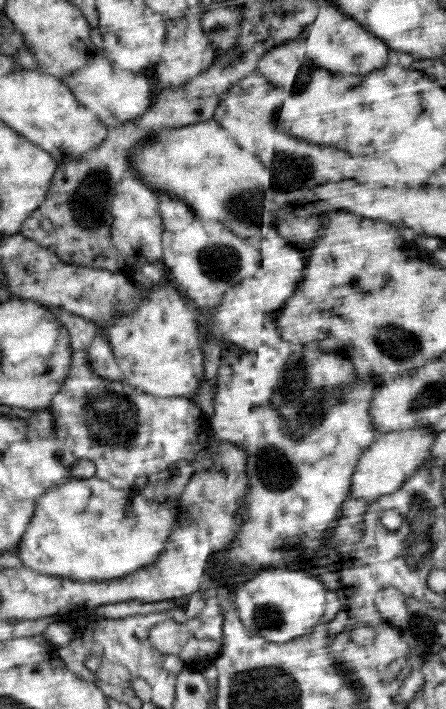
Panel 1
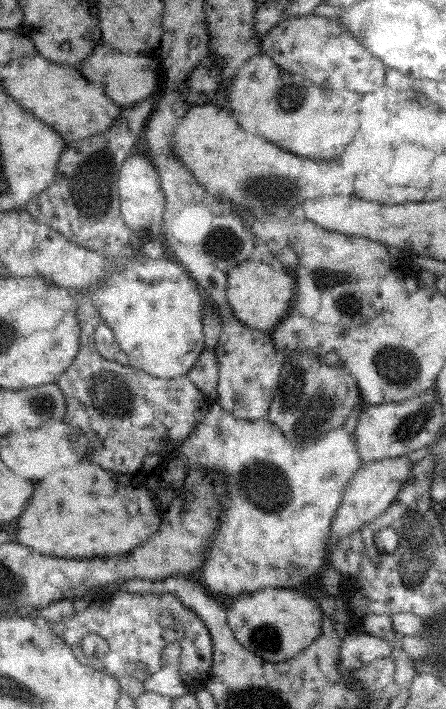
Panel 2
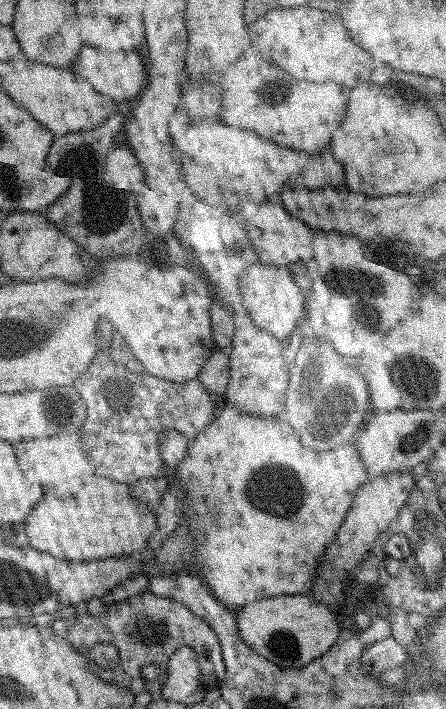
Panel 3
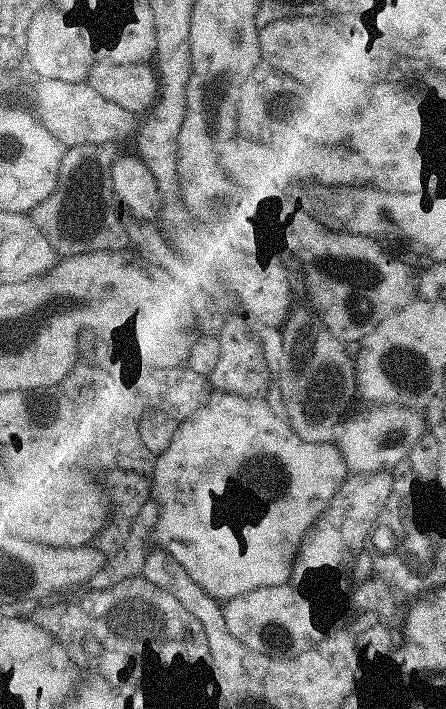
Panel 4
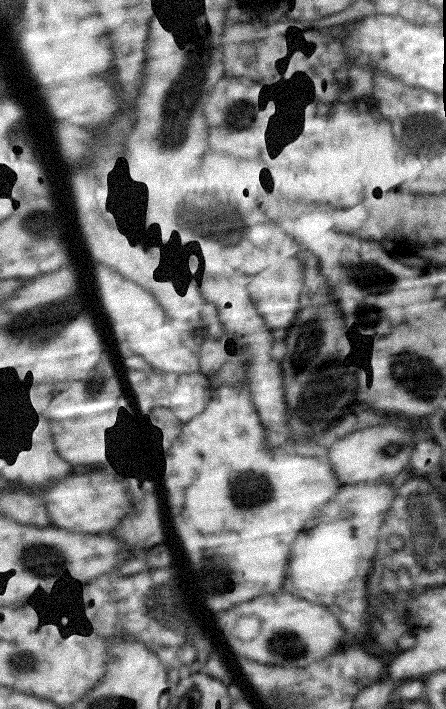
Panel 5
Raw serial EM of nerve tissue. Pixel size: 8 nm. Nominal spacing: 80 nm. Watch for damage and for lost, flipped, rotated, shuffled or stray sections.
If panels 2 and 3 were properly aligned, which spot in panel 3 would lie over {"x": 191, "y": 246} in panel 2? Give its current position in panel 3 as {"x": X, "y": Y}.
{"x": 206, "y": 251}

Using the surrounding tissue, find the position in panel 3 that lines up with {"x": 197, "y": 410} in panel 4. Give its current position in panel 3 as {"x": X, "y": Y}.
{"x": 207, "y": 421}

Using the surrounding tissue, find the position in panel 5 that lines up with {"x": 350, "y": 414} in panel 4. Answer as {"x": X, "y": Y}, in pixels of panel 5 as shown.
{"x": 352, "y": 419}

